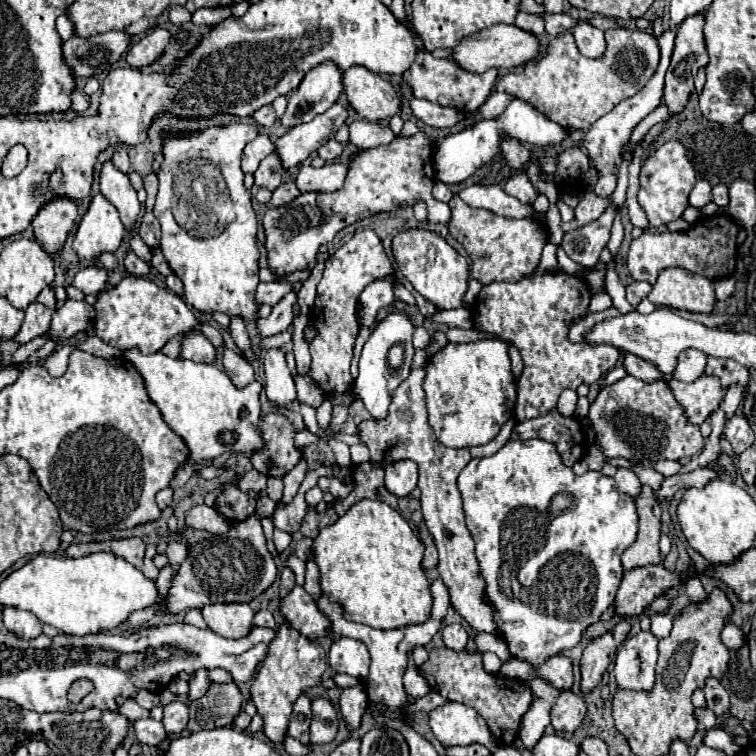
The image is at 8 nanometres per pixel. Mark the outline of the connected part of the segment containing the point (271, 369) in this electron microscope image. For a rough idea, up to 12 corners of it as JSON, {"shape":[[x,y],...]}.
{"shape":[[284,353],[264,357],[266,397],[274,405],[296,399],[294,379]]}

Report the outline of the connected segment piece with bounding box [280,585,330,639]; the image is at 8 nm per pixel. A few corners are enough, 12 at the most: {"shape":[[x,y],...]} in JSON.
{"shape":[[298,585],[280,613],[304,637],[328,635],[330,621]]}

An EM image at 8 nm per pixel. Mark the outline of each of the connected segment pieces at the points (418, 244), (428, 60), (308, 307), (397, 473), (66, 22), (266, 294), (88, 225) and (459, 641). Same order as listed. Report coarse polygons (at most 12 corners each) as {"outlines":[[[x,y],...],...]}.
{"outlines":[[[400,231],[402,275],[438,309],[464,301],[468,261],[440,235]],[[418,51],[404,73],[414,97],[469,113],[486,103],[496,69],[470,73]],[[318,261],[298,291],[300,315],[310,315],[324,263]],[[414,461],[388,465],[386,489],[408,497],[416,489],[418,467]],[[68,15],[56,19],[56,31],[62,41],[74,35]],[[284,281],[258,283],[256,303],[276,305],[288,291]],[[94,195],[72,249],[82,261],[124,239],[116,207]],[[446,625],[442,639],[448,649],[462,651],[468,633],[462,625]]]}

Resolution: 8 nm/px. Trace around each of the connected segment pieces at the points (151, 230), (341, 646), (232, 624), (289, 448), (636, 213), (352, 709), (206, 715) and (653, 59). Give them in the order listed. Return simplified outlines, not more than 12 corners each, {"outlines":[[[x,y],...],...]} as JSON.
{"outlines":[[[146,211],[138,233],[150,249],[160,245],[160,223]],[[340,637],[328,651],[336,673],[364,681],[370,655],[362,641]],[[210,603],[200,613],[214,633],[248,635],[248,603]],[[284,415],[260,421],[264,447],[250,459],[266,477],[284,477],[302,459]],[[642,143],[630,163],[630,187],[626,195],[628,215],[634,227],[648,229],[648,219],[636,199]],[[362,685],[340,697],[340,715],[350,731],[360,727],[368,699]],[[236,683],[190,703],[188,733],[226,727],[242,707]],[[570,31],[544,57],[500,77],[568,131],[596,119],[652,79],[656,37],[605,32],[598,59]]]}

